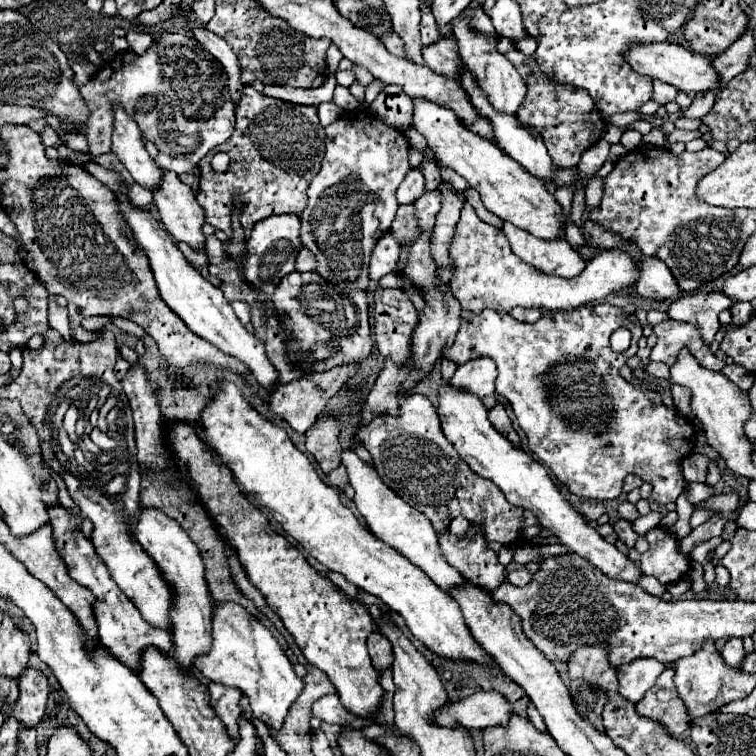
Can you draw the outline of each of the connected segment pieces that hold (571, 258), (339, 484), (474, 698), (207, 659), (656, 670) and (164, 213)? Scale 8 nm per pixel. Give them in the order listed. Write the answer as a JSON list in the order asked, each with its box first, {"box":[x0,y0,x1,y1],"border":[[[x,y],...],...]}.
[{"box":[503,223,587,279],"border":[[[503,223],[503,231],[513,253],[541,273],[571,279],[577,277],[587,265],[565,239],[539,239],[519,227],[513,227],[511,223]]]},{"box":[327,467,353,499],"border":[[[343,467],[333,469],[327,479],[329,479],[329,483],[331,483],[335,489],[339,489],[341,493],[345,493],[347,499],[353,499],[353,487],[349,485],[349,479],[347,479],[347,473],[345,473]]]},{"box":[433,691,513,729],"border":[[[481,691],[447,705],[445,711],[437,711],[433,719],[443,723],[443,727],[463,725],[467,729],[485,729],[507,723],[511,713],[513,705],[505,699],[505,695],[499,691]]]},{"box":[193,603,303,729],"border":[[[213,603],[211,627],[211,647],[207,653],[195,657],[193,669],[207,681],[241,689],[249,697],[253,717],[279,729],[289,705],[303,687],[281,645],[255,615],[237,603]]]},{"box":[619,659,665,703],"border":[[[633,659],[619,667],[619,693],[629,701],[637,703],[643,699],[645,691],[653,687],[657,677],[663,673],[665,665],[657,659]]]},{"box":[153,169,205,251],"border":[[[163,169],[163,173],[161,183],[153,189],[153,203],[159,211],[163,227],[175,241],[185,241],[203,251],[205,235],[201,233],[201,225],[205,223],[205,217],[193,189],[179,181],[177,173],[167,169]]]}]

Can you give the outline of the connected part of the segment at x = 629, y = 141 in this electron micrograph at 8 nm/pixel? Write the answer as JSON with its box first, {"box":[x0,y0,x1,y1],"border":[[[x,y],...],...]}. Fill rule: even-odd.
{"box":[621,129,641,149],"border":[[[627,129],[627,131],[623,133],[623,137],[621,137],[621,143],[623,143],[627,149],[633,149],[633,147],[637,147],[637,145],[641,143],[641,133],[635,131],[635,129]]]}

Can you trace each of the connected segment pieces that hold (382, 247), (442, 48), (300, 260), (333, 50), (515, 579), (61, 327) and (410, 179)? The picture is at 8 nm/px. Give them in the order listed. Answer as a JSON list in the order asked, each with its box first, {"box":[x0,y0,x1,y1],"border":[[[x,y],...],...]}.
[{"box":[369,231,399,281],"border":[[[385,231],[373,247],[371,253],[371,263],[369,263],[369,275],[373,281],[379,281],[383,275],[391,273],[397,269],[397,259],[399,259],[399,243],[393,235],[393,231]]]},{"box":[423,35,461,79],"border":[[[455,35],[443,37],[439,43],[423,47],[423,59],[425,65],[435,71],[437,75],[449,77],[449,79],[459,79],[461,75],[461,57],[457,53],[457,41]]]},{"box":[297,247,317,273],"border":[[[303,247],[301,249],[301,255],[297,257],[297,271],[301,271],[301,273],[305,273],[305,271],[313,271],[317,267],[317,259],[315,259],[315,255],[307,249],[307,247]]]},{"box":[327,45,343,73],"border":[[[331,45],[331,47],[327,49],[327,69],[329,69],[329,73],[335,73],[335,71],[337,71],[337,65],[339,65],[341,59],[343,59],[341,51],[339,51],[335,45]]]},{"box":[507,569,531,587],"border":[[[517,569],[517,571],[509,571],[507,581],[517,585],[517,587],[525,587],[531,581],[531,573],[527,569]]]},{"box":[49,301,73,341],"border":[[[55,301],[49,303],[49,325],[57,329],[65,341],[73,341],[69,321],[67,321],[67,307],[59,307]]]},{"box":[397,169,425,203],"border":[[[411,169],[397,189],[397,201],[399,203],[413,203],[423,193],[425,193],[425,177],[419,169]]]}]

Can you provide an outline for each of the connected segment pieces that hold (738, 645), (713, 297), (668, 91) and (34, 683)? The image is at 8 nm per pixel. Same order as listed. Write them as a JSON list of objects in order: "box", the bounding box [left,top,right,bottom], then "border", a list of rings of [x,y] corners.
[{"box":[721,639,745,667],"border":[[[729,639],[721,651],[721,657],[725,659],[725,663],[729,667],[739,667],[739,663],[743,661],[745,657],[745,651],[743,651],[743,641],[741,639]]]},{"box":[667,293,733,345],"border":[[[687,293],[673,301],[667,309],[671,319],[691,323],[699,329],[703,343],[711,345],[719,331],[719,313],[733,307],[733,299],[725,293]]]},{"box":[653,81,677,105],"border":[[[653,81],[653,101],[655,103],[659,103],[659,105],[665,105],[665,103],[669,103],[669,101],[673,101],[675,99],[675,95],[677,95],[677,89],[675,87],[671,87],[671,85],[667,85],[667,83],[661,83],[661,81]]]},{"box":[7,667,47,727],"border":[[[29,667],[19,675],[19,699],[15,703],[9,703],[7,715],[13,715],[27,727],[35,727],[45,715],[47,695],[47,677],[39,669]]]}]

